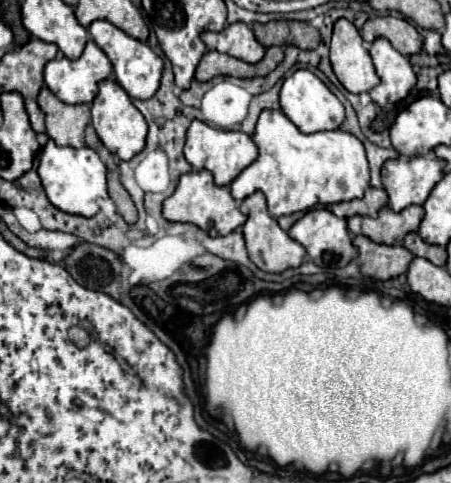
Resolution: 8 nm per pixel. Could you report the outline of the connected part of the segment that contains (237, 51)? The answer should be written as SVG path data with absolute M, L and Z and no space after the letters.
M244 22L228 24L222 32L218 33L206 31L201 34L201 39L209 51L224 52L250 64L260 62L266 52L266 48L254 38L252 28Z

